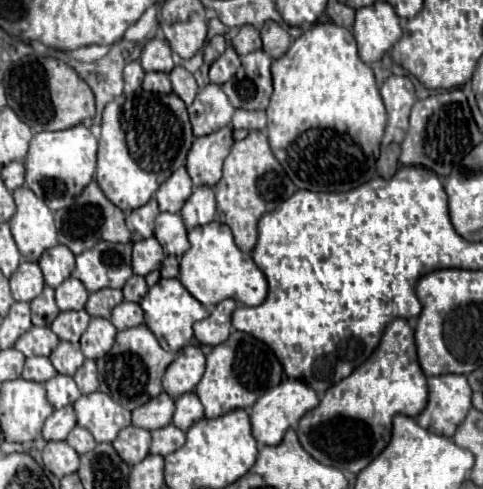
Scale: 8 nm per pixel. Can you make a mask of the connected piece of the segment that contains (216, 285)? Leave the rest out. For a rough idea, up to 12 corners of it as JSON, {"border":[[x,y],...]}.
{"border":[[222,222],[188,232],[180,282],[204,306],[258,306],[264,272]]}

